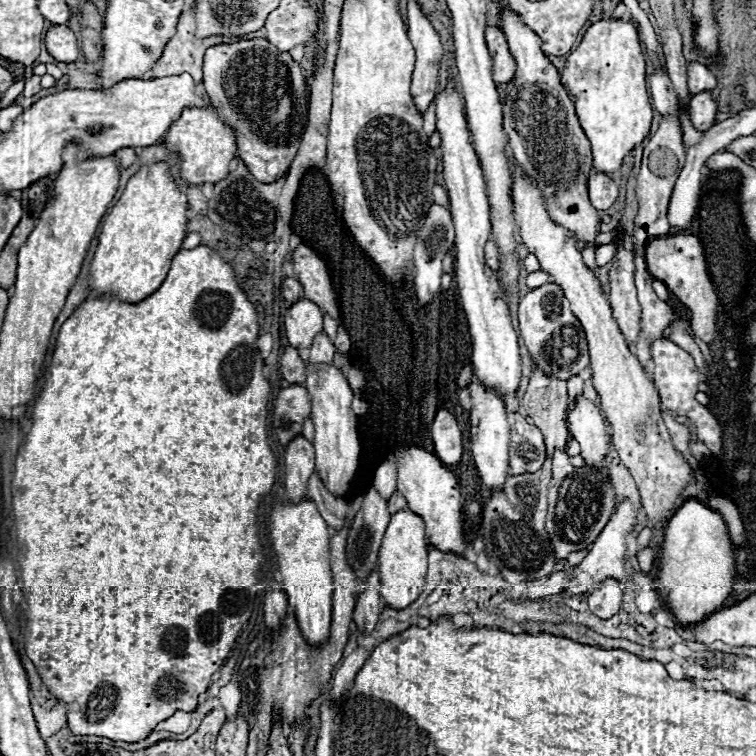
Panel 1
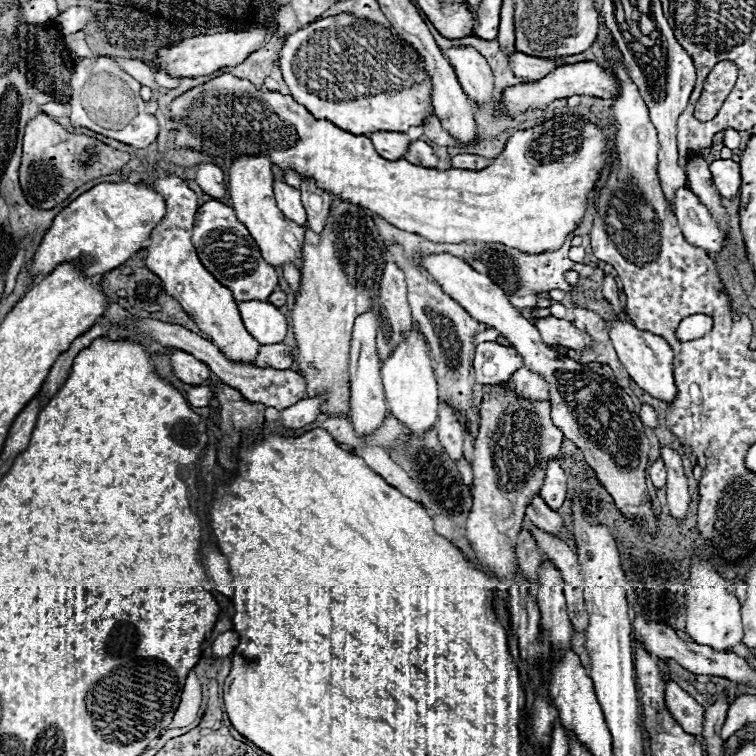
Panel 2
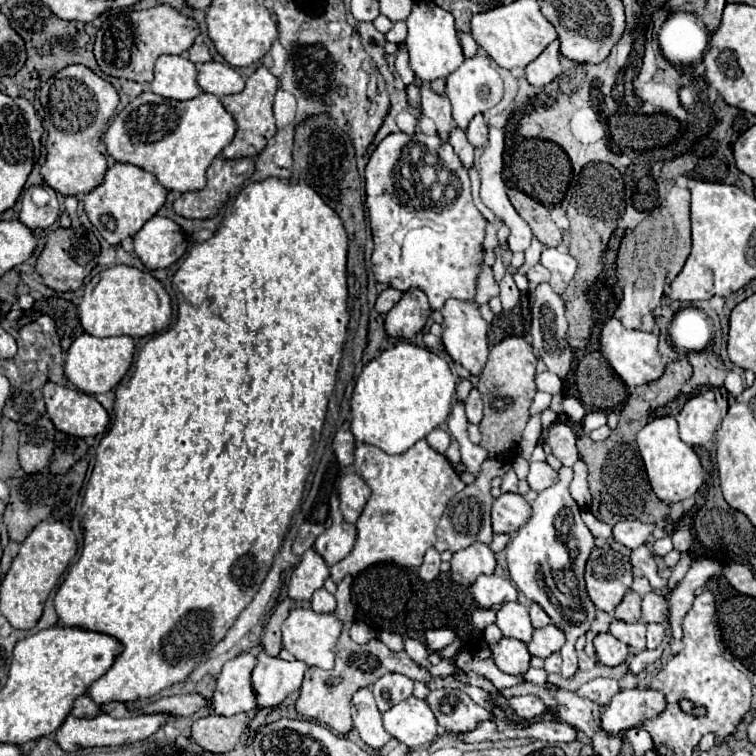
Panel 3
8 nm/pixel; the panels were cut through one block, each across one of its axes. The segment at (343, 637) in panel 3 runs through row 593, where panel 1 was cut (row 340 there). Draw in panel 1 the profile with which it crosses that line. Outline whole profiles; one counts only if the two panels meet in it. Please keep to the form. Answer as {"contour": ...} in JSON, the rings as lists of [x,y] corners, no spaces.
{"contour":[[[338,326],[338,336],[336,336],[334,346],[336,346],[342,354],[348,354],[351,351],[352,342],[350,336],[348,336],[348,332],[346,332],[342,326]]]}

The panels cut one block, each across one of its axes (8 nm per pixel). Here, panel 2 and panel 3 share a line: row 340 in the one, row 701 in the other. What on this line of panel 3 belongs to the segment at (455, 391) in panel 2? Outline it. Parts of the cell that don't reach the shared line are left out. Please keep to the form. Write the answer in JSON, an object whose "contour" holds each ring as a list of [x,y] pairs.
{"contour":[[[458,688],[432,690],[426,702],[434,710],[438,724],[454,734],[474,730],[480,720],[490,718],[490,712],[486,708],[478,706],[468,694]]]}

